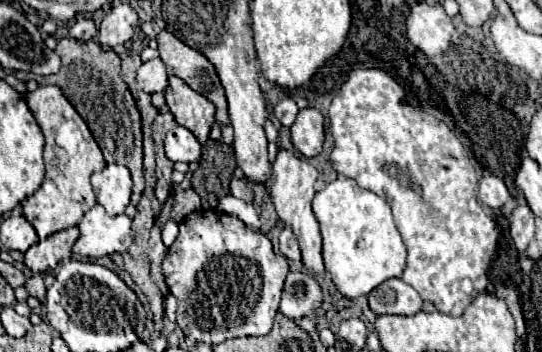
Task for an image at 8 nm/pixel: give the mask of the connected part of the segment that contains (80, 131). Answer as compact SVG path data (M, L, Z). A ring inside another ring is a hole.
M41 85L35 91L25 95L27 105L37 119L43 135L45 135L45 181L43 185L27 199L21 201L25 219L35 227L37 235L41 239L73 227L81 221L85 211L89 211L97 201L95 193L91 189L89 177L95 171L101 171L105 167L103 153L93 139L87 123L81 119L81 115L73 109L73 105L67 101L63 91L55 85Z

